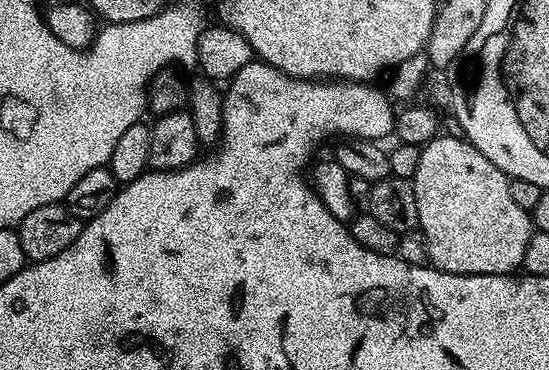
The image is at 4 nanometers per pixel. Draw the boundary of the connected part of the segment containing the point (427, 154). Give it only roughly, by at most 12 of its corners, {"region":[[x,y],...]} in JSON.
{"region":[[465,138],[422,147],[412,182],[430,263],[508,275],[531,212]]}

